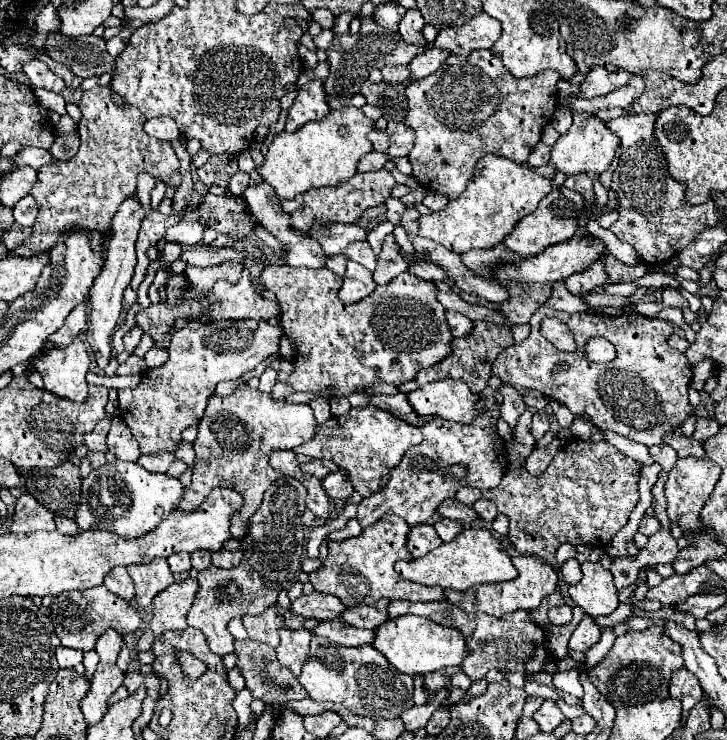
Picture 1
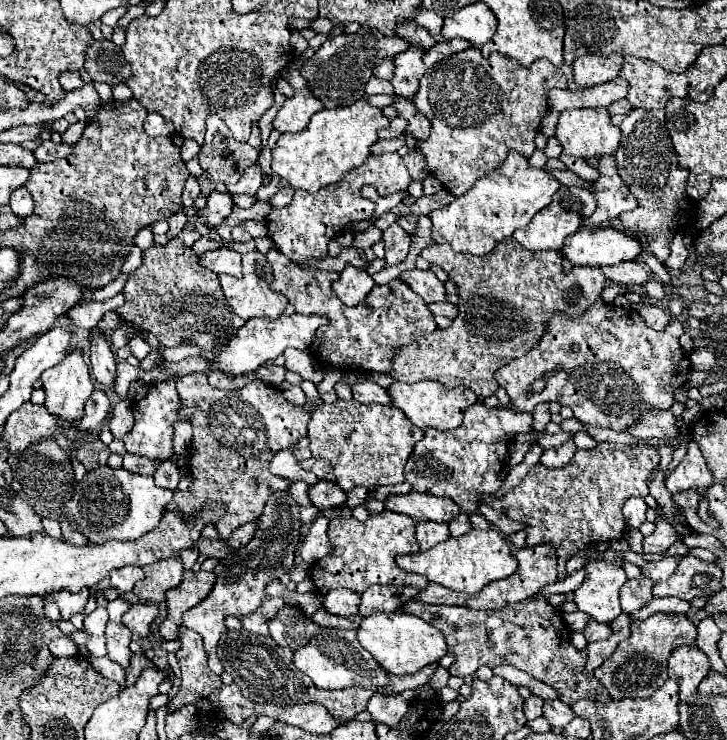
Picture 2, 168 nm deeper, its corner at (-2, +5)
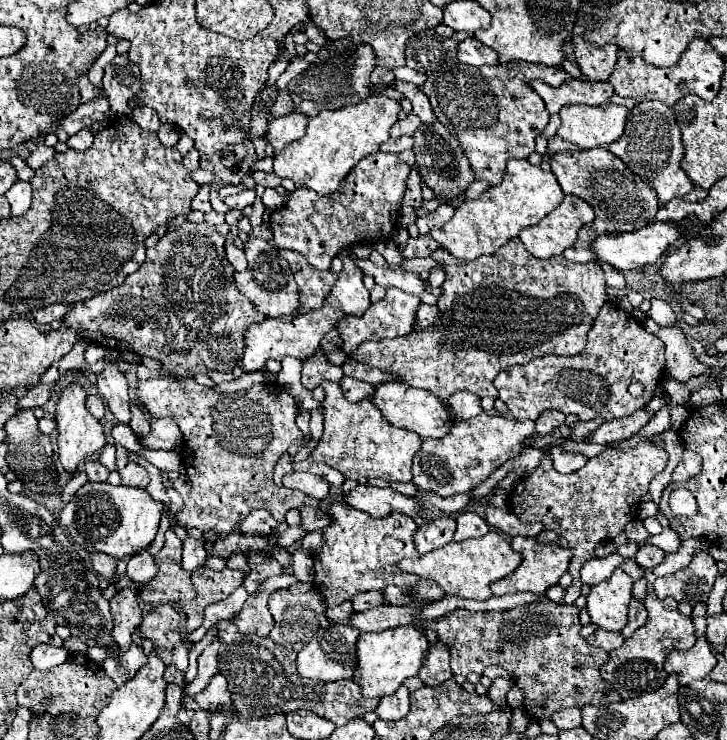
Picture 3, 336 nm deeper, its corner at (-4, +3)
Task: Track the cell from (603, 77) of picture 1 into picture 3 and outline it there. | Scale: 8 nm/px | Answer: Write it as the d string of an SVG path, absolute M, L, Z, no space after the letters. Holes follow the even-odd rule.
M575 37L573 49L575 49L579 69L589 81L607 81L609 79L609 75L615 69L615 63L617 63L619 47L615 47L615 45L593 47L593 45L585 43L581 37Z

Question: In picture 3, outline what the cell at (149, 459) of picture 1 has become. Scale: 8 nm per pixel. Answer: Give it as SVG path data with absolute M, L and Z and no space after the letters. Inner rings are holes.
M129 461L127 467L119 473L121 473L123 485L129 485L129 487L147 487L149 485L149 473L135 461Z

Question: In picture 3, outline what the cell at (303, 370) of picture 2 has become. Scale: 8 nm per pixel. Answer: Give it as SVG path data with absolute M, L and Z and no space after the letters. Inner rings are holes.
M327 379L321 381L325 389L323 399L323 435L317 447L311 451L311 459L317 463L327 463L335 467L347 479L369 479L381 477L385 481L411 481L411 461L421 447L421 439L417 433L409 429L399 429L391 425L381 413L377 413L371 401L351 403L343 397L339 383L331 383Z

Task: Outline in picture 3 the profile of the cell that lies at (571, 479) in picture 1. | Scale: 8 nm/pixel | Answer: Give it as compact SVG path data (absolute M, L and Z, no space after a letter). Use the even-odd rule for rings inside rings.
M641 443L641 445L627 449L627 451L603 451L601 455L591 457L587 461L587 465L581 467L579 471L569 473L569 475L561 475L553 469L549 455L545 455L541 459L539 467L529 477L523 477L515 485L515 489L511 493L511 509L521 519L521 523L541 521L545 525L545 529L555 531L559 535L559 545L573 551L573 557L569 561L569 573L573 577L573 583L571 583L569 589L565 589L565 597L559 601L561 605L573 605L575 603L575 599L579 597L581 585L583 585L581 579L579 579L579 569L583 567L585 561L595 557L595 545L597 543L601 543L603 539L613 539L619 533L623 533L625 525L637 515L639 501L649 491L649 483L653 481L653 477L657 473L661 473L667 467L667 459L669 459L669 455L663 447L653 445L653 443Z

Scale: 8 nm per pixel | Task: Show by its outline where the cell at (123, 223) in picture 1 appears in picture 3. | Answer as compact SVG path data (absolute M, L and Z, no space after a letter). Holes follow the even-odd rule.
M115 351L105 353L107 367L97 375L97 391L101 397L105 397L113 417L121 423L129 423L131 421L129 385L127 385L127 377L117 367L117 357L119 353Z

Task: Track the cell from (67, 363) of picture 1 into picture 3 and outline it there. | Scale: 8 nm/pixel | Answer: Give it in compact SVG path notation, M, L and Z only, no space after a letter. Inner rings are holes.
M71 381L65 389L61 389L57 405L55 405L55 421L57 421L57 443L59 443L59 457L67 471L77 471L77 467L99 453L99 449L105 445L105 435L101 423L85 409L87 393L79 381Z

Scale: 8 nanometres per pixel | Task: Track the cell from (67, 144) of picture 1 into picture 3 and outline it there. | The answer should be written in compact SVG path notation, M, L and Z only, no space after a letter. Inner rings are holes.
M39 143L33 151L31 151L31 155L29 155L29 159L27 159L27 165L31 167L31 169L39 169L39 167L43 167L49 159L53 159L55 157L55 149L53 147L47 147L45 143Z

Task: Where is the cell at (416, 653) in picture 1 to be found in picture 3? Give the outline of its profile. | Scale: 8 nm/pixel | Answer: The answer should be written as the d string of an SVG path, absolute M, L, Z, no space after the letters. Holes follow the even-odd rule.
M413 625L407 627L395 627L395 629L385 629L383 633L361 633L357 641L357 671L355 671L355 681L361 685L365 697L383 697L395 693L407 677L415 677L421 665L425 663L429 653L429 641L423 631L419 631Z

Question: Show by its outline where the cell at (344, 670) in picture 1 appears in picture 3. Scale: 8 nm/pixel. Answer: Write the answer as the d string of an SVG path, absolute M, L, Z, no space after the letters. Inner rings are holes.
M335 623L327 629L315 633L313 641L309 641L297 655L297 671L301 677L317 679L317 681L343 681L353 679L355 673L355 649L357 649L359 629L351 629L347 623Z

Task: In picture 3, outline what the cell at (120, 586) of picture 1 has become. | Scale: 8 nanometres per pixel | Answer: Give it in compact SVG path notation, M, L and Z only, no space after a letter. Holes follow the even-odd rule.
M145 551L135 555L135 557L131 557L129 563L127 563L129 581L139 583L141 587L145 587L155 577L155 573L157 573L157 567L153 563L153 557L149 553L145 553Z

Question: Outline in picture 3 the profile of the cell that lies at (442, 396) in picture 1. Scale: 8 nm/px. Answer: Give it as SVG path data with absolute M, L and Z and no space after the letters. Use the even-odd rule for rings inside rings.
M387 381L387 383L379 383L373 395L373 403L375 407L385 415L385 419L397 427L405 427L415 431L421 439L441 439L443 435L447 435L453 427L453 419L447 411L447 407L441 403L441 399L437 399L433 393L425 391L425 389L415 389L409 387L405 383L399 381Z

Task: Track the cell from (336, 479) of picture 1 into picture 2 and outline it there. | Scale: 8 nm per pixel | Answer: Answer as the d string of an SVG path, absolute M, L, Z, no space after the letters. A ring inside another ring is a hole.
M319 481L317 485L309 487L307 495L311 499L311 505L317 507L319 511L341 507L347 501L347 493L337 483L331 481Z

